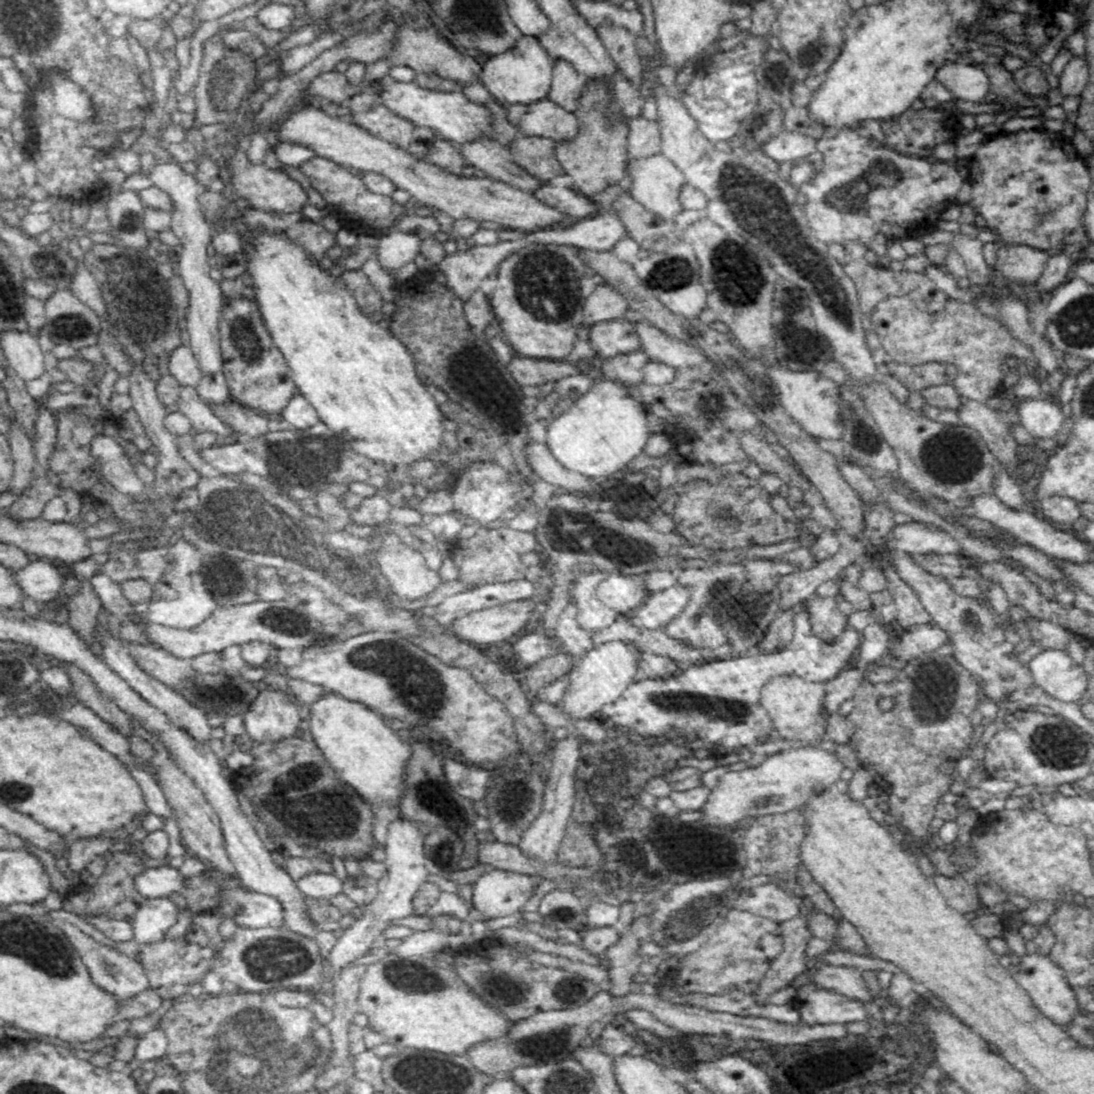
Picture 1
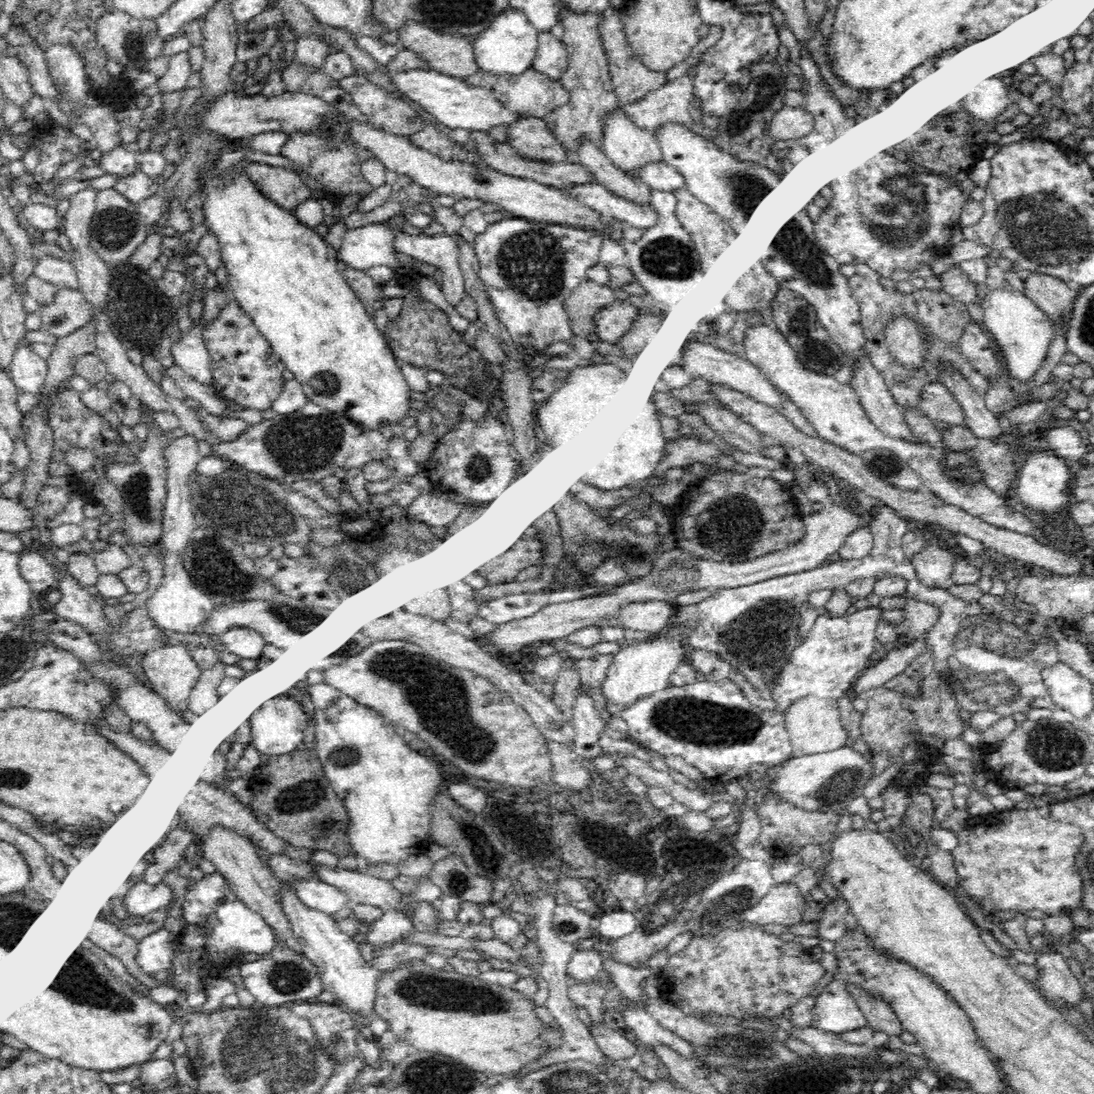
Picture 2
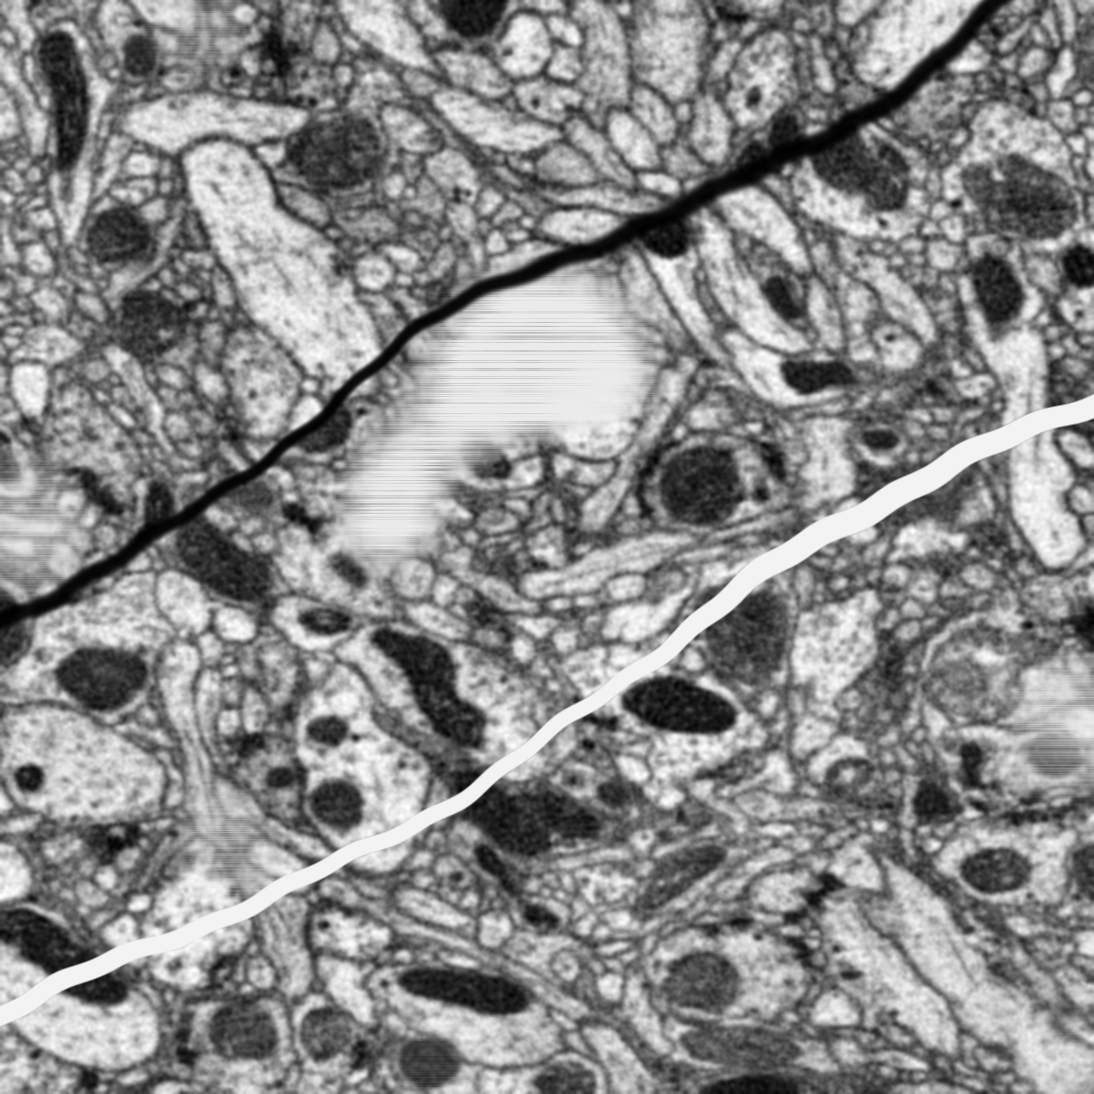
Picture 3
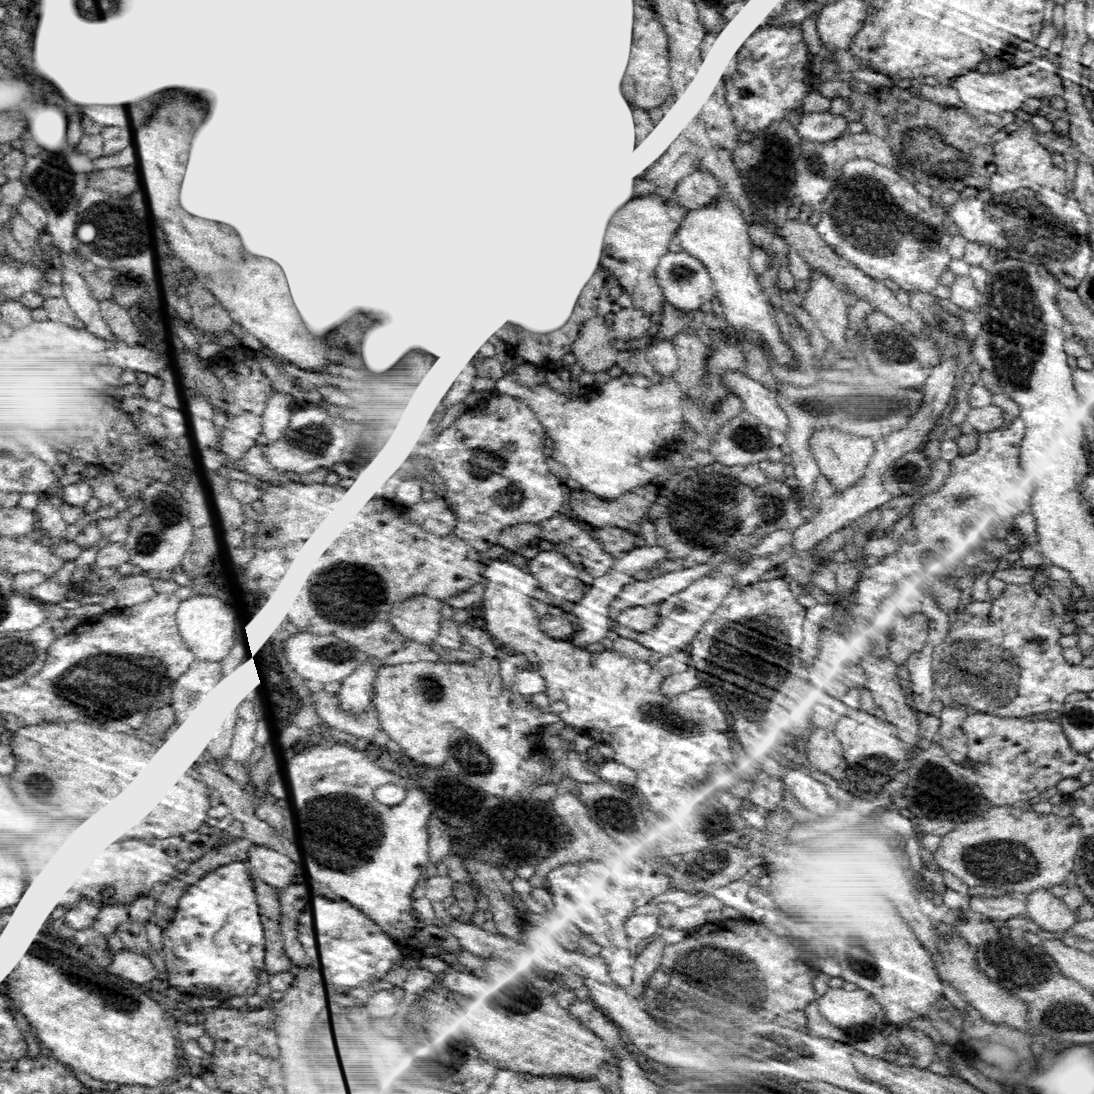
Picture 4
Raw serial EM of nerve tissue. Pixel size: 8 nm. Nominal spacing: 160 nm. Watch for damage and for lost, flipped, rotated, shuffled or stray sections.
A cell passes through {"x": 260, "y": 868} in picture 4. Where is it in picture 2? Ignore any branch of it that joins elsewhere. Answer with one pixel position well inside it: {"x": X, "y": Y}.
{"x": 317, "y": 895}

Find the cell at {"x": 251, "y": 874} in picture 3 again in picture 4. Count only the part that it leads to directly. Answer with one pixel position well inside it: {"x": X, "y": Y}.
{"x": 310, "y": 992}

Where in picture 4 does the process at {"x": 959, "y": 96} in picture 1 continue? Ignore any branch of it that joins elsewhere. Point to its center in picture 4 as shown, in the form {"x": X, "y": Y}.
{"x": 1042, "y": 78}

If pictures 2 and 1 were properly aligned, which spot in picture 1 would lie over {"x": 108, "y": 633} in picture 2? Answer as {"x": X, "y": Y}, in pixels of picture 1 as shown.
{"x": 116, "y": 642}

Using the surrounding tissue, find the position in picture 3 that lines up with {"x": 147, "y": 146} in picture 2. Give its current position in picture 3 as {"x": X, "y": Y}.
{"x": 153, "y": 153}

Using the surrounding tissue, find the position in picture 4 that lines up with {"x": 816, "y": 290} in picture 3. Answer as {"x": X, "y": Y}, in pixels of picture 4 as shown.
{"x": 833, "y": 327}

